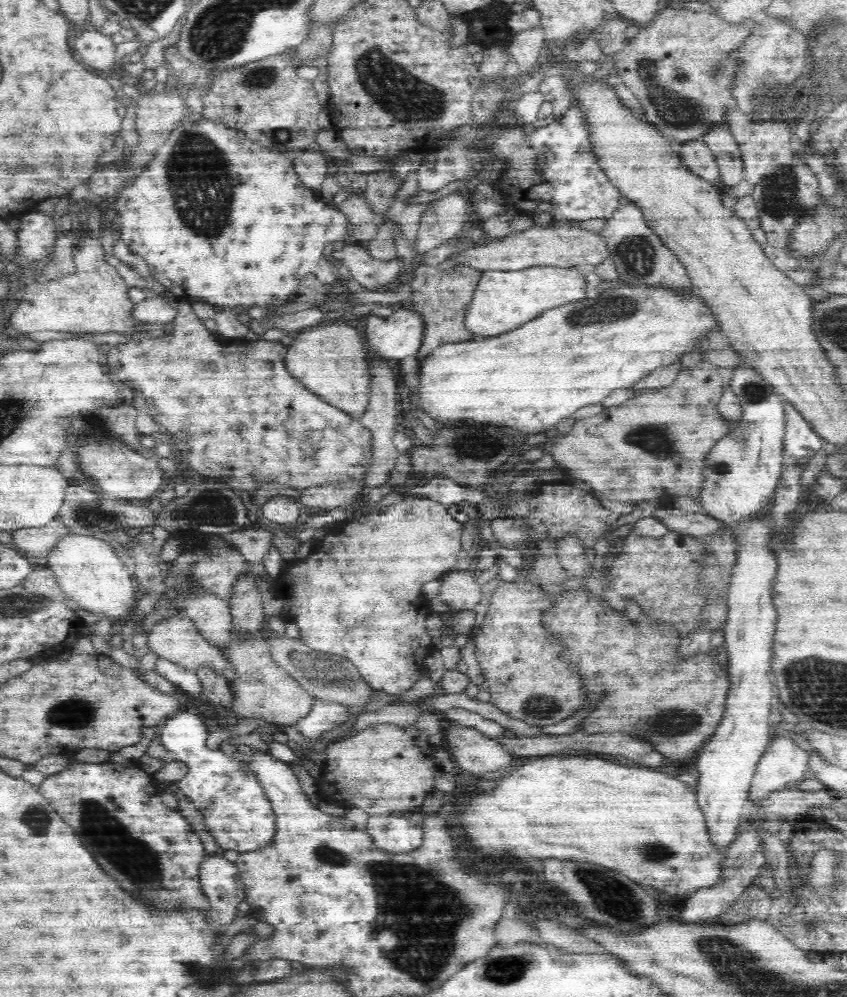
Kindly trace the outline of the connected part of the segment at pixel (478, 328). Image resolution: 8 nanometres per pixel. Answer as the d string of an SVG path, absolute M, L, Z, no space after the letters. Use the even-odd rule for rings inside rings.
M531 267L516 271L486 270L464 310L464 323L472 336L498 336L540 316L542 312L586 299L584 273L576 268Z

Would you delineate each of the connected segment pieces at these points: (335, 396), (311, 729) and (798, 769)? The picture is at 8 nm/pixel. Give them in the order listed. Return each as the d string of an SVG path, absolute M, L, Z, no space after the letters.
M344 321L324 322L291 333L293 340L285 346L282 358L288 372L298 378L306 388L316 392L330 404L344 408L351 414L362 414L368 400L368 371L363 365L367 344L358 330Z
M313 698L306 716L298 718L292 726L303 737L303 744L314 745L324 732L344 723L351 714L344 705Z
M772 734L767 750L758 760L748 805L766 797L766 792L784 789L804 780L809 776L812 758L813 754L804 750L792 736Z

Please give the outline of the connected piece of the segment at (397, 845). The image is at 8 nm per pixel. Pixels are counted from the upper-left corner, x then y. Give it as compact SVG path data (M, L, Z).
M370 814L366 820L366 833L377 850L392 856L403 855L422 844L420 825L393 814Z

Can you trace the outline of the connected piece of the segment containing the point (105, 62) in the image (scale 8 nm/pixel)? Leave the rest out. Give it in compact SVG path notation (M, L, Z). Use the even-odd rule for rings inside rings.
M89 26L81 28L74 40L74 50L82 62L92 69L109 69L117 61L116 46L111 35Z

